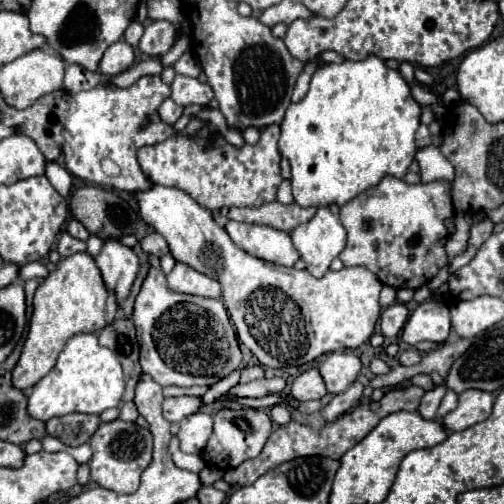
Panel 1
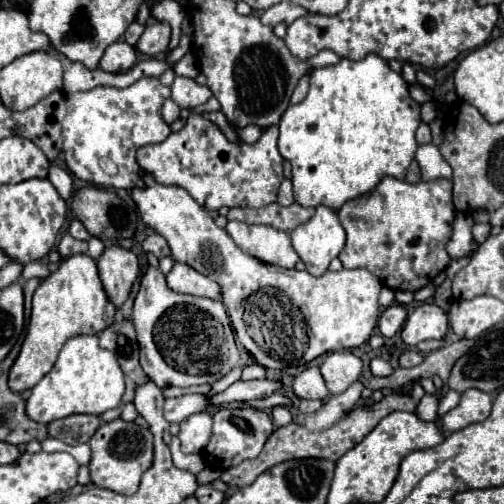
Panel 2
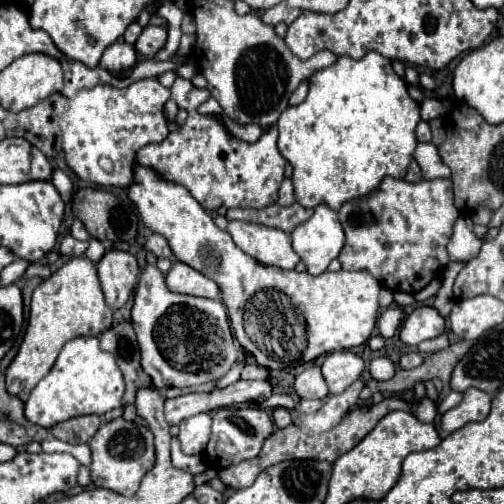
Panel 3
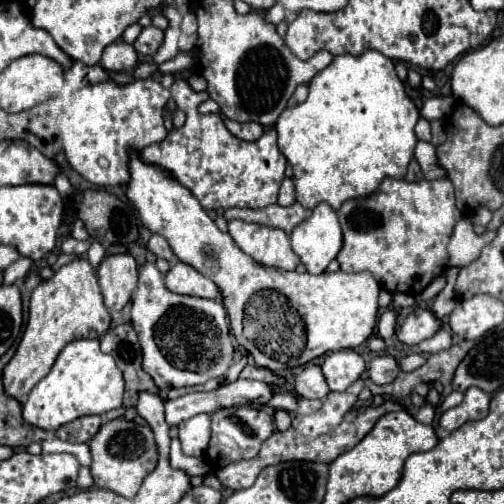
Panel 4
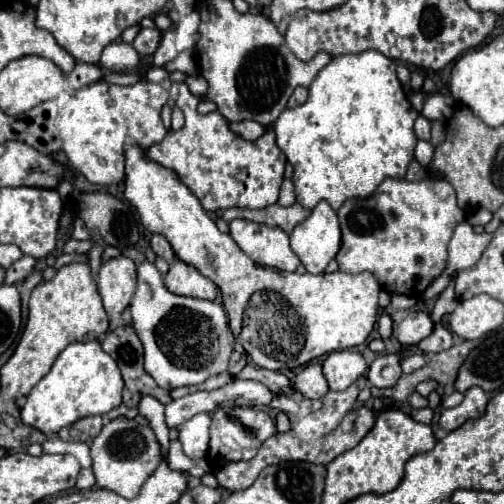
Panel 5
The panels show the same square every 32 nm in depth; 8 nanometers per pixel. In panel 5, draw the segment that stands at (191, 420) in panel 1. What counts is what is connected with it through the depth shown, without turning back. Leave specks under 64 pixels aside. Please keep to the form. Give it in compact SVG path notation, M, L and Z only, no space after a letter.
M196 414L190 420L182 422L178 426L182 450L186 456L200 460L208 452L208 436L210 436L210 416L208 414Z

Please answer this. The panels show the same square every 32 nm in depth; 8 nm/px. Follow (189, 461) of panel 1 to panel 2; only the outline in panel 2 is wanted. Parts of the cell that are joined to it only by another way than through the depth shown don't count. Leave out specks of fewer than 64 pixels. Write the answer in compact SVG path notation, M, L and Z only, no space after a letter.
M172 436L172 442L170 442L170 452L172 452L172 460L174 460L174 466L176 468L182 468L182 470L188 470L192 474L198 474L206 464L202 460L202 456L198 454L184 454L180 450L180 440L176 436Z

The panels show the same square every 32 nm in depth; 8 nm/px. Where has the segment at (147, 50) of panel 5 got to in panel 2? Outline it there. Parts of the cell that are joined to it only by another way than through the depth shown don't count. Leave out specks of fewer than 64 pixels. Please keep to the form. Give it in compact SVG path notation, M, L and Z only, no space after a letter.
M156 22L156 24L148 24L144 34L140 36L136 48L146 54L146 56L158 56L162 52L168 50L170 44L170 36L172 36L172 28L168 22Z

